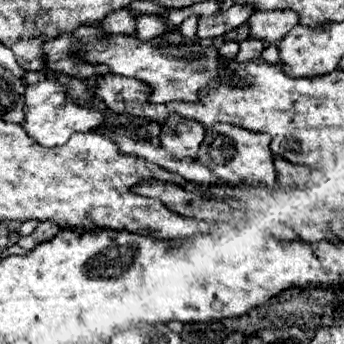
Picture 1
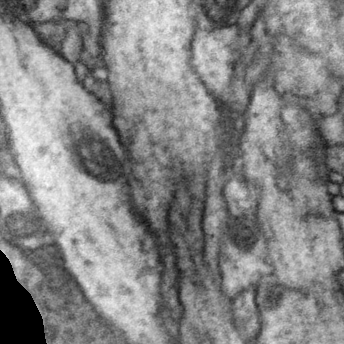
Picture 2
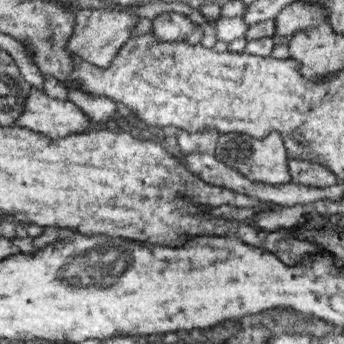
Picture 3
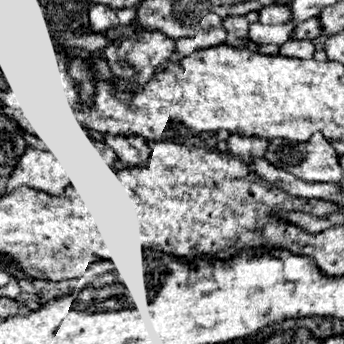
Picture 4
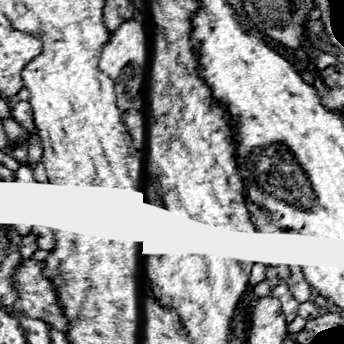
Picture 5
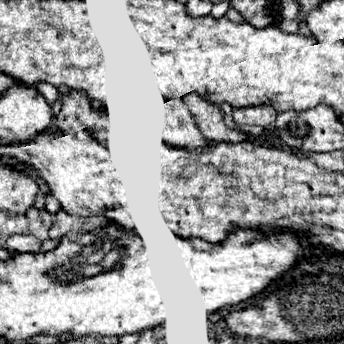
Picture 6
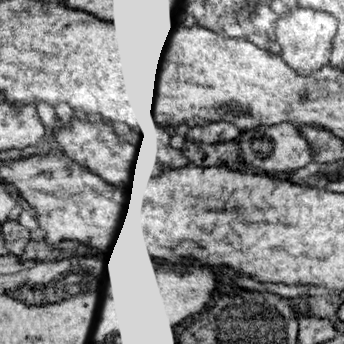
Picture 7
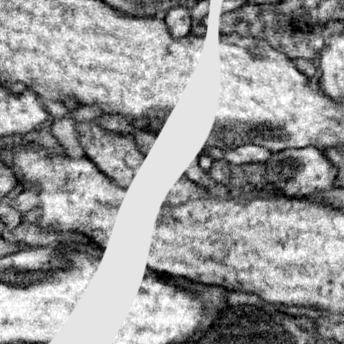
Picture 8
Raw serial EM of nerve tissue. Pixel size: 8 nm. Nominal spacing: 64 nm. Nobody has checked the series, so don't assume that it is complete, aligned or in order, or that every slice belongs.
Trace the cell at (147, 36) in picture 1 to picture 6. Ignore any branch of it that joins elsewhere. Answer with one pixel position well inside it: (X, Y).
(199, 5)

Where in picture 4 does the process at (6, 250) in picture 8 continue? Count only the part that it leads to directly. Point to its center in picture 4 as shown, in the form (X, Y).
(2, 308)

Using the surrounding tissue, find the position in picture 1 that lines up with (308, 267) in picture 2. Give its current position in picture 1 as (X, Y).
(278, 101)

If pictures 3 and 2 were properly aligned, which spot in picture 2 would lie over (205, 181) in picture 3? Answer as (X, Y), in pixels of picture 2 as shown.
(203, 220)

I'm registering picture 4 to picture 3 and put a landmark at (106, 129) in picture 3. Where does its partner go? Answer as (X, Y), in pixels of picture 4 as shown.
(141, 165)

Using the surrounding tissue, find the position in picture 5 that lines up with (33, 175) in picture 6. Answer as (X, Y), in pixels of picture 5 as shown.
(227, 316)

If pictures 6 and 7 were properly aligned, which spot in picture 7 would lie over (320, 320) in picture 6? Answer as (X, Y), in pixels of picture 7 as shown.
(249, 343)

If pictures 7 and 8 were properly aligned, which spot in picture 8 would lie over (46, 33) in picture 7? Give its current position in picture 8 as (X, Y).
(46, 17)

